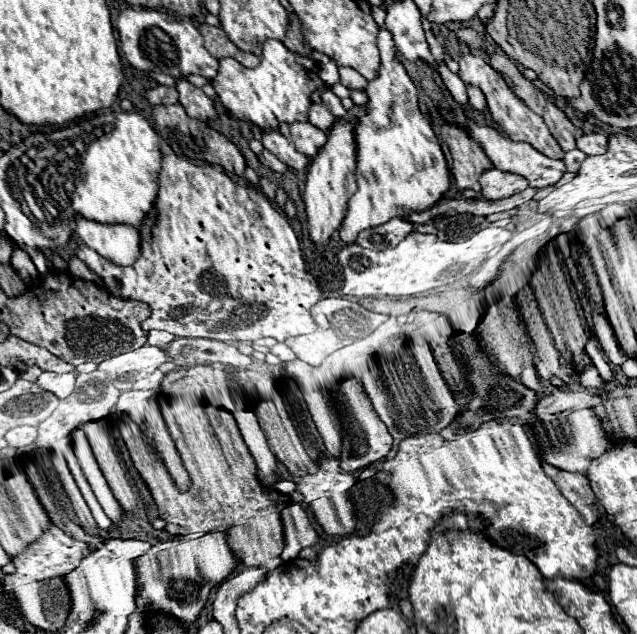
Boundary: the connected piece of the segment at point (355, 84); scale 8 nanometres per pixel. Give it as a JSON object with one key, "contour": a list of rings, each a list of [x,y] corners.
{"contour":[[[340,68],[340,82],[350,90],[364,90],[368,84],[368,80],[364,80],[364,76],[352,68]]]}

